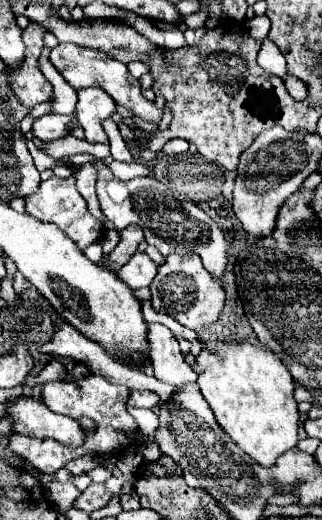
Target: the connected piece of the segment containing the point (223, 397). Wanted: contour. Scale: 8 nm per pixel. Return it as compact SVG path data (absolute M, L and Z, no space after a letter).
M207 341L207 349L203 349L195 357L193 369L199 373L197 385L209 403L215 421L223 427L223 431L235 441L235 445L247 453L257 465L273 467L275 459L293 449L299 441L299 409L293 399L293 377L287 367L279 361L275 353L269 349L251 345L251 343L213 343Z

